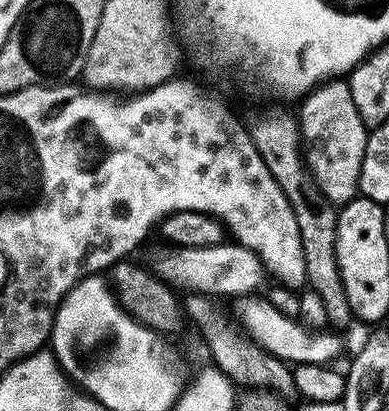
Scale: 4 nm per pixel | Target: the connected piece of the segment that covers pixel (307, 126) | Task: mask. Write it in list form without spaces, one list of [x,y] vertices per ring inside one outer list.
[[[334,78],[308,93],[300,101],[299,136],[303,141],[303,161],[316,189],[334,206],[344,206],[358,195],[361,182],[361,167],[365,157],[367,129],[359,118],[359,110],[355,110],[355,101],[351,98],[351,90],[344,79]]]

